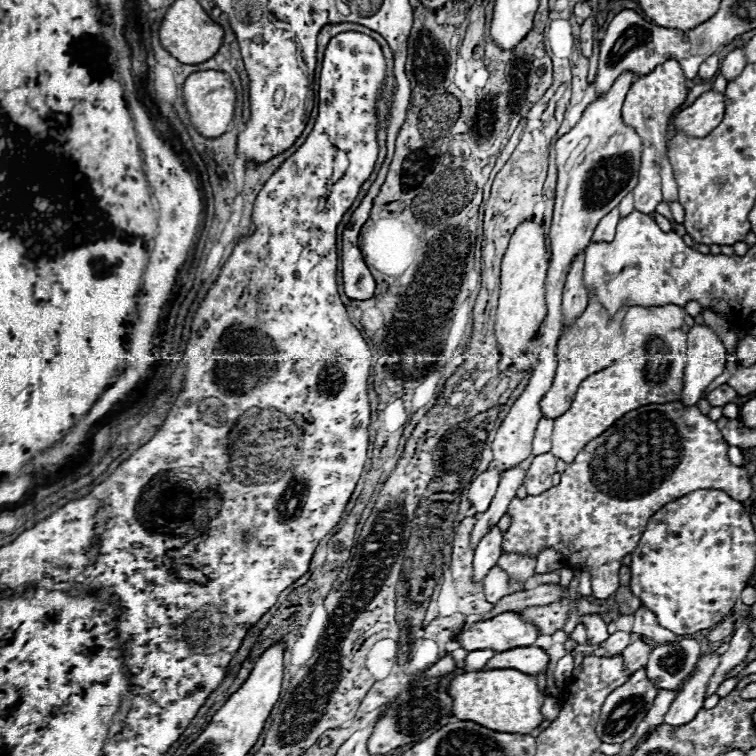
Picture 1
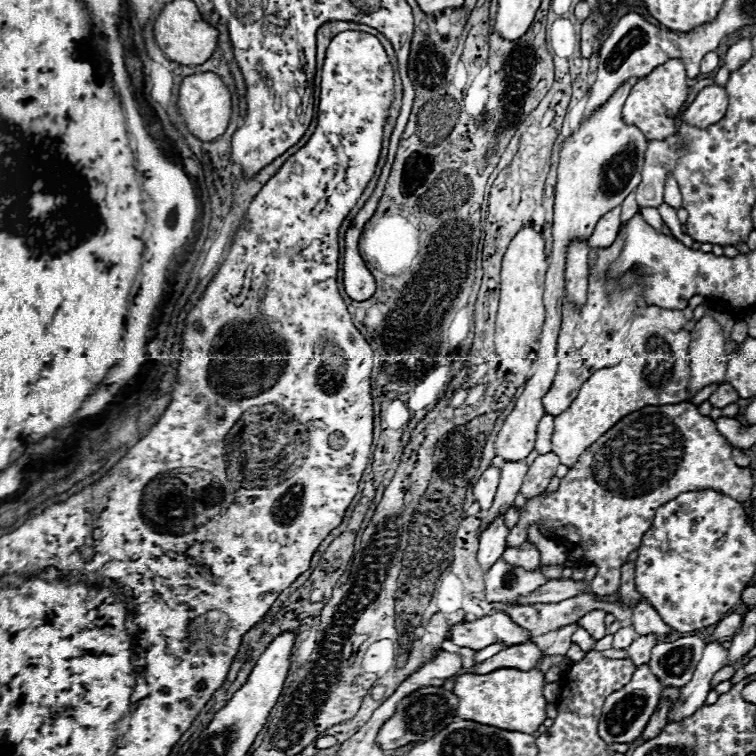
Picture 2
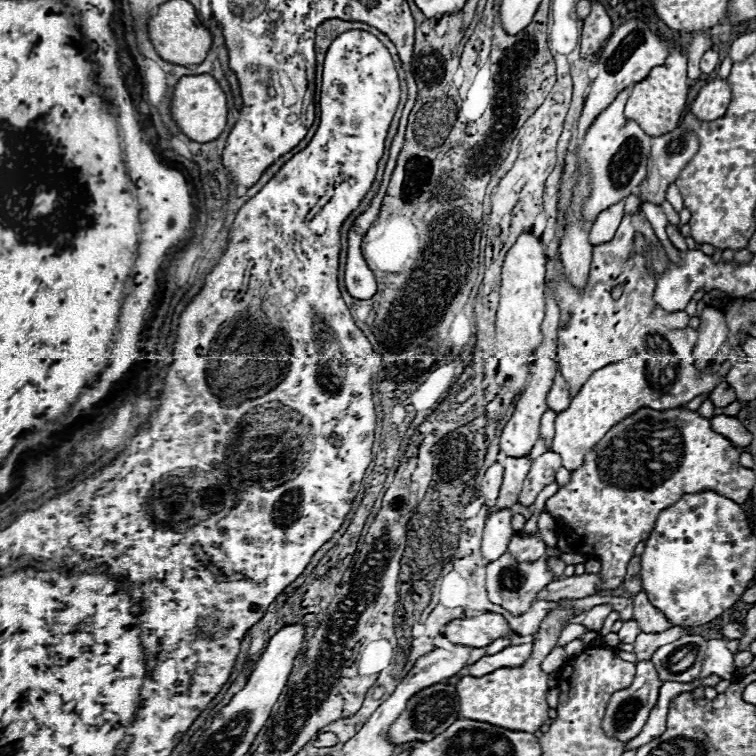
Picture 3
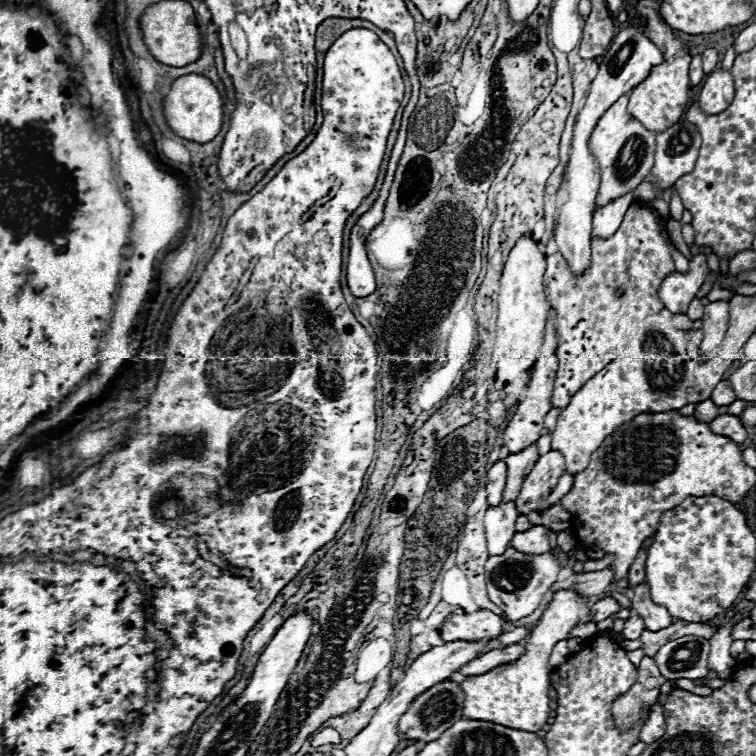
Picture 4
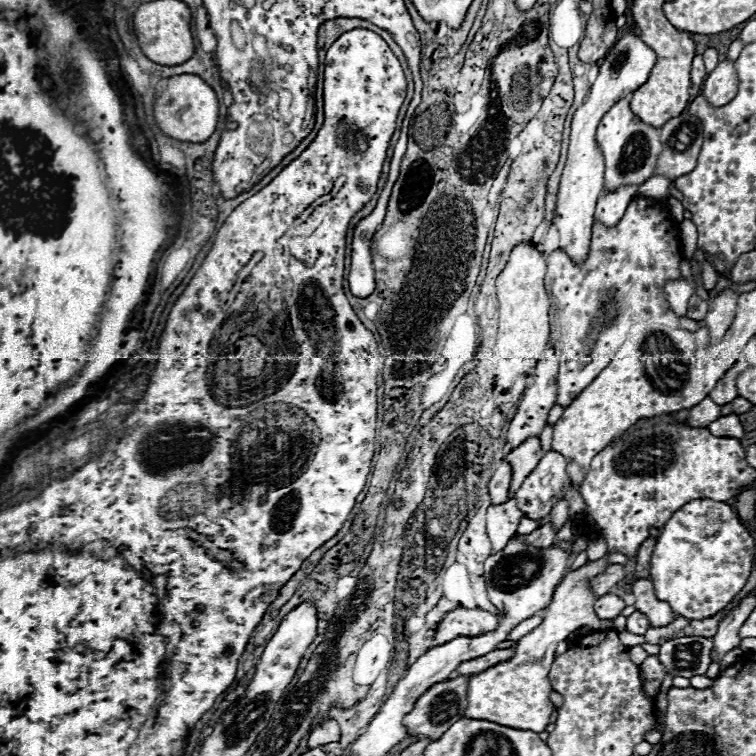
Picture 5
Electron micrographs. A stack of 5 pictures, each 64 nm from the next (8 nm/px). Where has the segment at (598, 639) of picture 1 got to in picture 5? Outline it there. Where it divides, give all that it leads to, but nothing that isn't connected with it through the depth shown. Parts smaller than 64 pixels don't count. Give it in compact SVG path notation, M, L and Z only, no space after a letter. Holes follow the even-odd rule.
M604 594L594 604L594 610L596 610L598 618L602 618L602 620L614 620L616 616L620 616L620 612L624 608L626 608L624 600L616 594Z

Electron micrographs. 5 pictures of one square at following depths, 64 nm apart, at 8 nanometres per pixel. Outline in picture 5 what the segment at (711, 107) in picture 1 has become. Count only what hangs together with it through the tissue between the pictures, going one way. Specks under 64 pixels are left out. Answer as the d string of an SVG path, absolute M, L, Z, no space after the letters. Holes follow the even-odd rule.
M720 62L706 78L702 86L702 94L710 106L728 104L738 90L738 76L734 70L734 62Z

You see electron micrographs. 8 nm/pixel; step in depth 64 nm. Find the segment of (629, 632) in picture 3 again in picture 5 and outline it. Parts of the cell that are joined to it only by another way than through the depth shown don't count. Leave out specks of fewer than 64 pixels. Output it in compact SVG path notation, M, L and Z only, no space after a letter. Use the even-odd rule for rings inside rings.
M634 612L634 614L630 614L630 616L628 616L628 626L626 626L626 630L628 630L628 632L642 636L642 634L644 634L644 630L648 630L648 628L650 628L650 624L648 624L648 620L646 620L646 616L644 616L644 614Z

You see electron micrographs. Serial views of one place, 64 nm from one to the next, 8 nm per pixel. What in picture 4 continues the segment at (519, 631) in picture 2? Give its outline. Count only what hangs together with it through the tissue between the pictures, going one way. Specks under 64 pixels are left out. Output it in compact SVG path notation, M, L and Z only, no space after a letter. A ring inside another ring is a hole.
M478 610L474 614L452 614L446 622L444 628L440 630L442 640L446 642L480 642L480 640L494 640L502 634L504 630L504 618L488 612L488 610Z

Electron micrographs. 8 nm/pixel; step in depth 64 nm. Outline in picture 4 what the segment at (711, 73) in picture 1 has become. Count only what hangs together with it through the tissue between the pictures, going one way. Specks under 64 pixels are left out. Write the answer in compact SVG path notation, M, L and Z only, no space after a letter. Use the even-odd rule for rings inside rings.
M708 48L704 54L702 54L702 68L706 74L710 74L718 64L718 52L714 48Z

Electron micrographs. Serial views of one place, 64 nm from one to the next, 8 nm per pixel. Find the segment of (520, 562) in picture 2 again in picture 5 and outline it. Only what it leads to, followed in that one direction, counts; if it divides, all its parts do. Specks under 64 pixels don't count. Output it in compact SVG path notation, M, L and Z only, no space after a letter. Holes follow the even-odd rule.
M544 524L540 528L536 528L534 532L530 534L524 534L524 536L518 536L522 542L528 542L528 546L552 546L554 544L554 536L556 536L556 530L552 528L552 524Z

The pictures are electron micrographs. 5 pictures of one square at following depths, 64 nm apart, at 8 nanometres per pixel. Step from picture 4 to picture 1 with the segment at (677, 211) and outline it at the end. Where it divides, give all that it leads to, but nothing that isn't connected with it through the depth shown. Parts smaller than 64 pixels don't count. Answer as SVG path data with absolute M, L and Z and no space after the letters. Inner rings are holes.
M668 60L660 66L656 66L650 74L640 76L628 90L626 102L622 106L622 120L626 126L634 128L638 136L642 138L644 146L654 146L658 150L658 166L660 166L660 176L662 176L662 194L664 200L678 200L678 188L672 176L672 166L668 158L664 156L666 152L666 140L668 140L668 130L670 130L670 118L674 110L686 100L686 76L682 74L682 68L676 60Z

